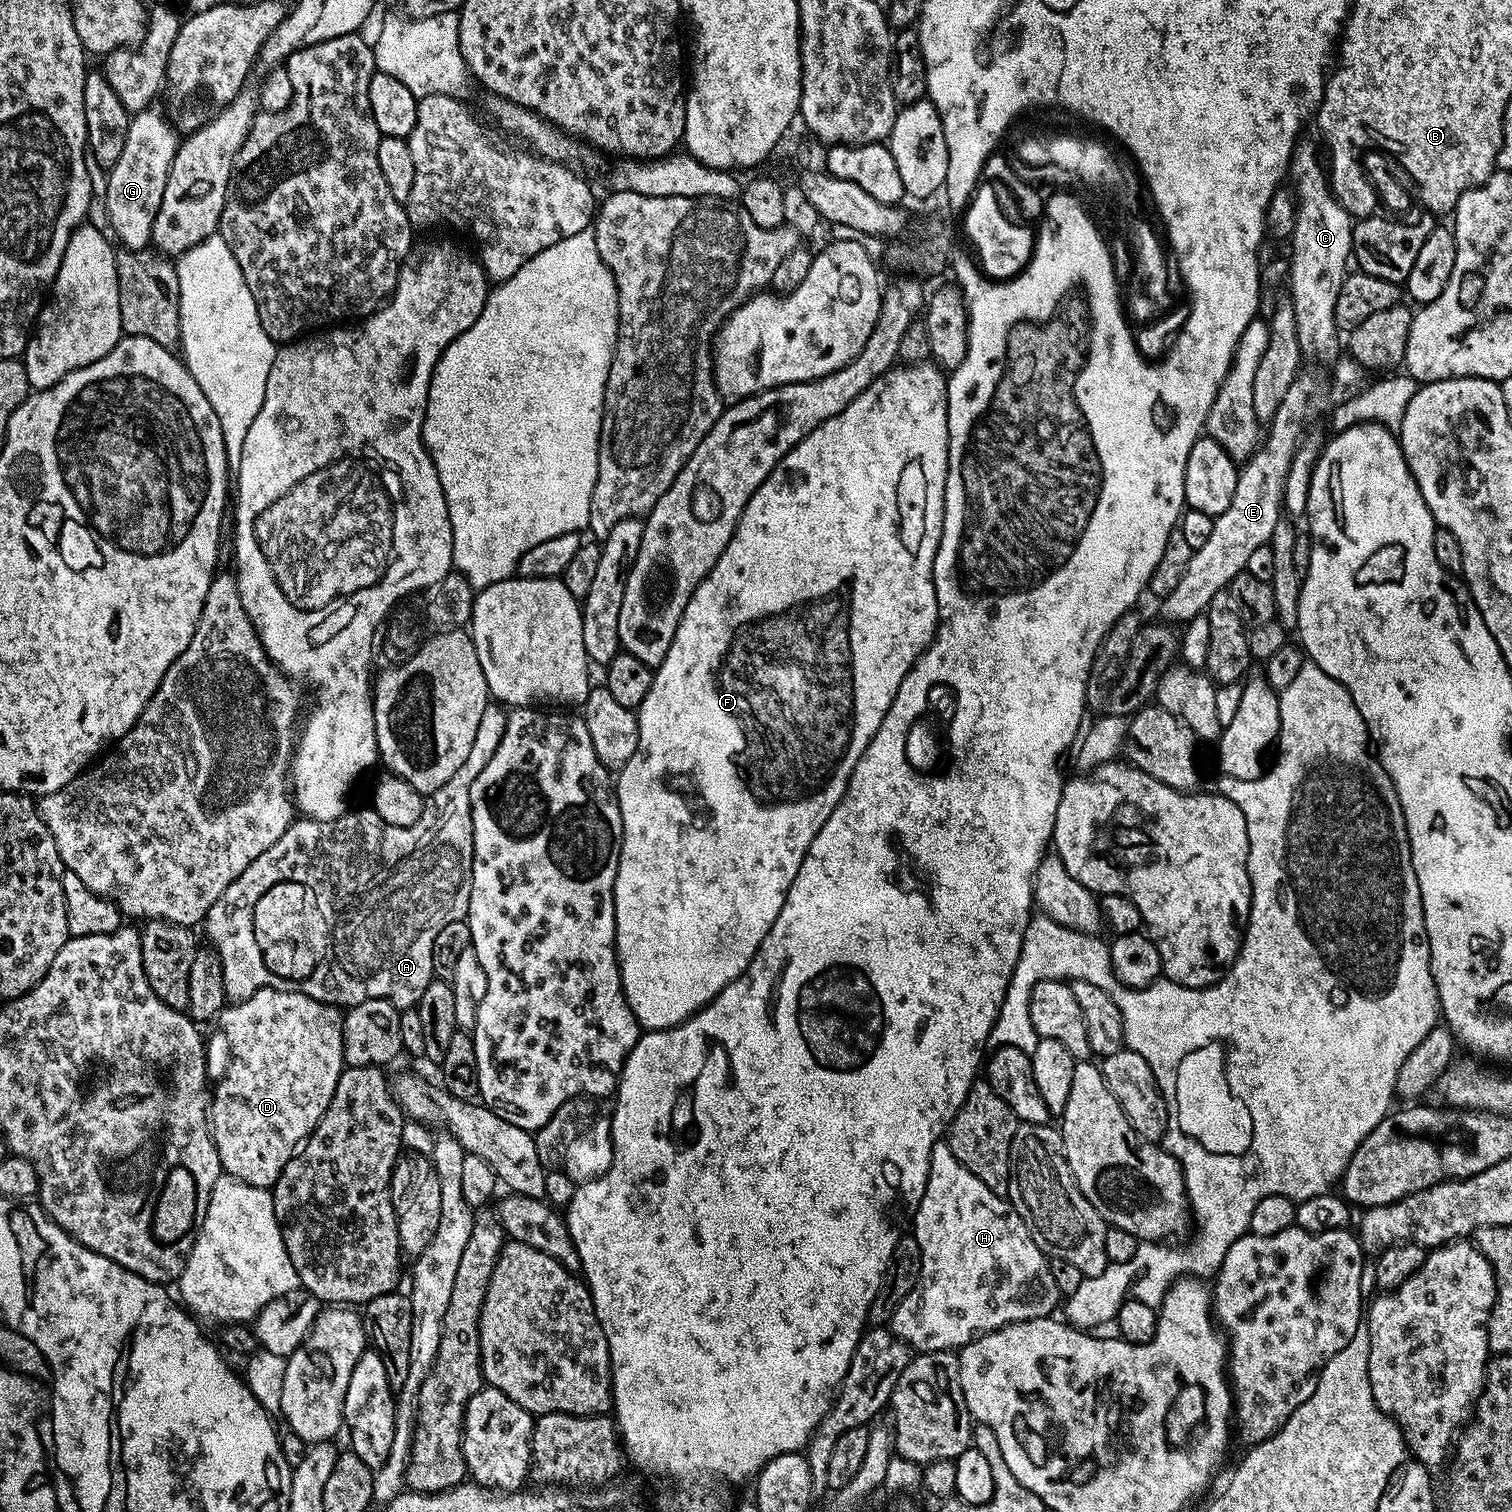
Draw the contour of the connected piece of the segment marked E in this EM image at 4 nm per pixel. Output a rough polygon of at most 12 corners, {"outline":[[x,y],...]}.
{"outline":[[1365,369],[1302,370],[1237,473],[1234,496],[1161,599],[1203,615],[1282,518],[1304,424],[1356,396]]}

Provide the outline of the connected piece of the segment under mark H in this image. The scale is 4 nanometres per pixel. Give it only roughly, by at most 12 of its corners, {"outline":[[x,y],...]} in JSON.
{"outline":[[946,1142],[916,1208],[917,1353],[1057,1311],[1049,1257]]}

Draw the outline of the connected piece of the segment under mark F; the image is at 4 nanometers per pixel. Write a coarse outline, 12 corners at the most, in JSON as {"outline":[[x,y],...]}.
{"outline":[[948,382],[754,490],[619,769],[641,1029],[748,969],[940,625]]}

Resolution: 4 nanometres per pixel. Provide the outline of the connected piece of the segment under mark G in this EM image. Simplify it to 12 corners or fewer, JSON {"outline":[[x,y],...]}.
{"outline":[[158,108],[129,119],[107,173],[111,235],[152,244],[178,147]]}

